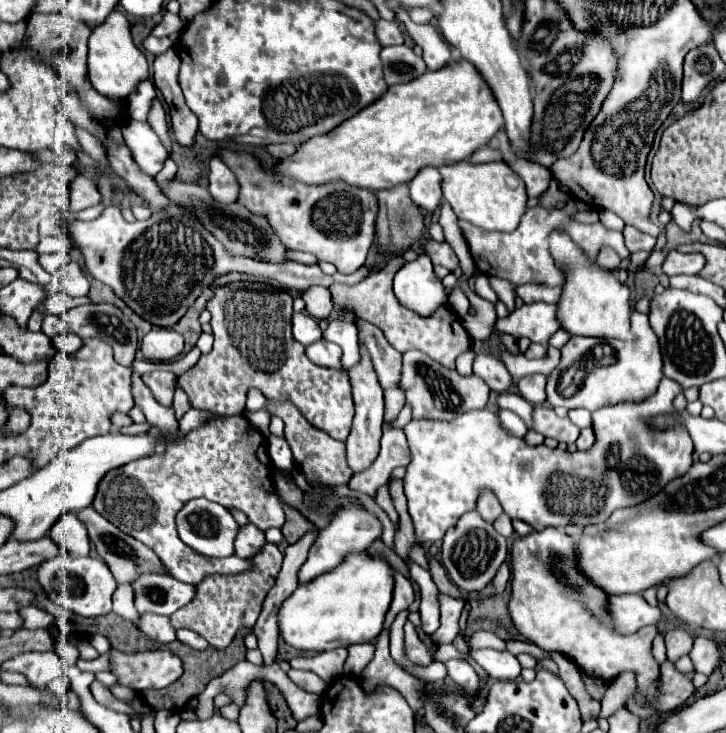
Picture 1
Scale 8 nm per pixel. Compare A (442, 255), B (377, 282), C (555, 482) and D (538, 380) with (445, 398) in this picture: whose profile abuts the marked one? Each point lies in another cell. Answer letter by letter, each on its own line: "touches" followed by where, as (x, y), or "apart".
A: apart
B: touches (429, 357)
C: touches (447, 420)
D: apart

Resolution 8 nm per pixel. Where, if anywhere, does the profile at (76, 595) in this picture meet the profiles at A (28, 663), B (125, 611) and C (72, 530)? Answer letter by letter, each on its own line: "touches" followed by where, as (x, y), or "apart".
A: apart
B: touches (112, 597)
C: touches (79, 555)

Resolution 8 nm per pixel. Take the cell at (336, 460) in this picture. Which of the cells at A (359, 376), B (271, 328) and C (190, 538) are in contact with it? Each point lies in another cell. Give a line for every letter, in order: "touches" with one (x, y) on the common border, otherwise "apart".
A: touches (347, 460)
B: touches (308, 420)
C: apart

